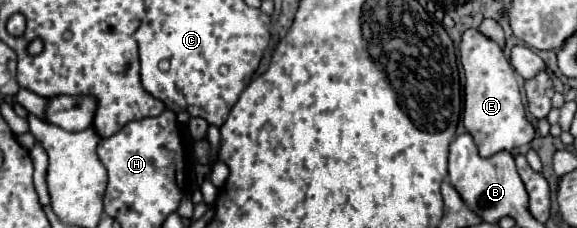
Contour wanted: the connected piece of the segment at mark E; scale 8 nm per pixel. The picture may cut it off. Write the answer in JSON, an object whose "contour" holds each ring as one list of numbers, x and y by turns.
{"contour":[[467,29,461,41,461,65,465,69,465,109,463,125,475,139,481,157,491,157,499,151,513,151,529,143,535,135,533,125,527,121,521,101,515,69,509,65,501,47,477,29]]}

